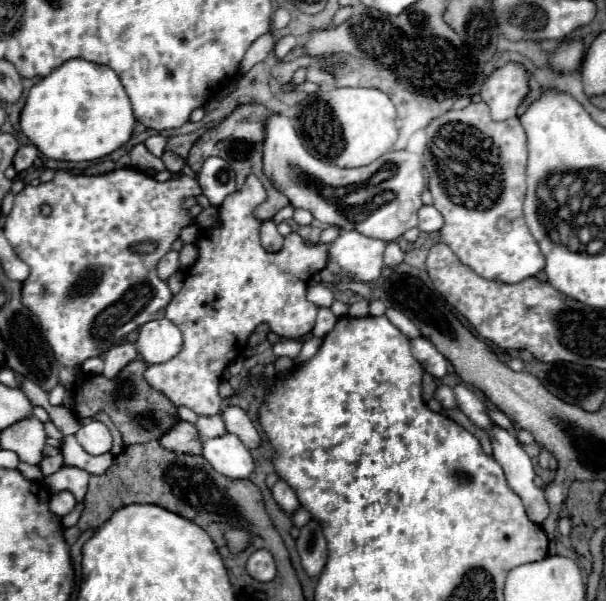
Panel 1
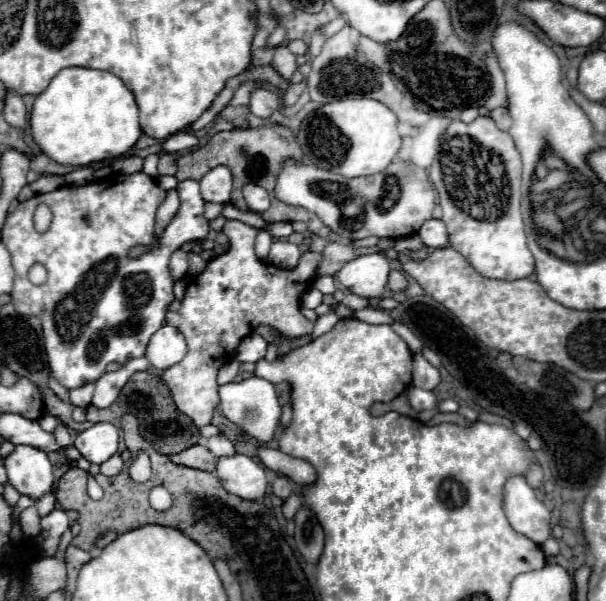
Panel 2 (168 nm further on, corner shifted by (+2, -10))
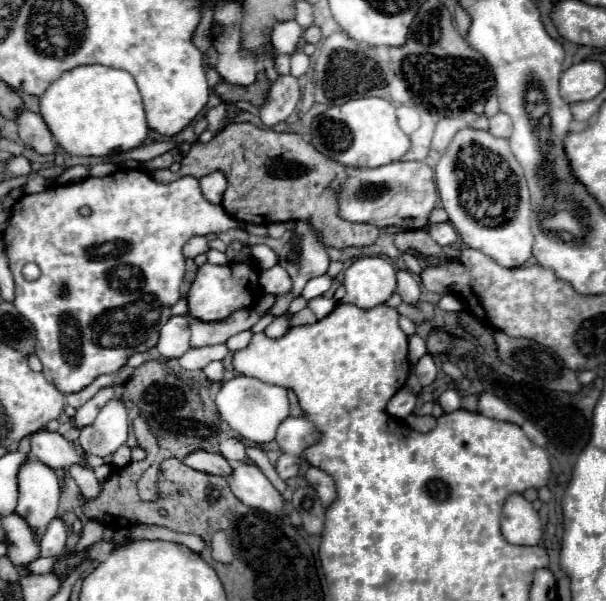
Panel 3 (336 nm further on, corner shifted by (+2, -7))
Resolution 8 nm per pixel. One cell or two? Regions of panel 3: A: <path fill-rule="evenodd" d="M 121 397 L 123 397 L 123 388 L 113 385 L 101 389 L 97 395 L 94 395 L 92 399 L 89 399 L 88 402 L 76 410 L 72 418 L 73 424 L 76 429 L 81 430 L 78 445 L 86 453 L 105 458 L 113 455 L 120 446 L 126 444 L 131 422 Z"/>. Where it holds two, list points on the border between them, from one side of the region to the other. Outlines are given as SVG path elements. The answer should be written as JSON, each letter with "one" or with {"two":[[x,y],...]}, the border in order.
{"A":{"two":[[117,387],[112,397],[97,412],[94,420],[81,430]]}}

